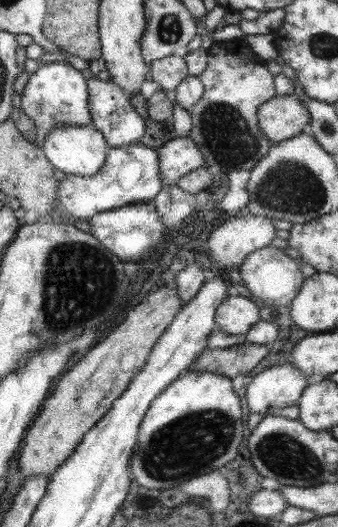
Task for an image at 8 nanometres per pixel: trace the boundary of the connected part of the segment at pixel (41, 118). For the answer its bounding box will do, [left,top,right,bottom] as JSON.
[20,61,90,146]

